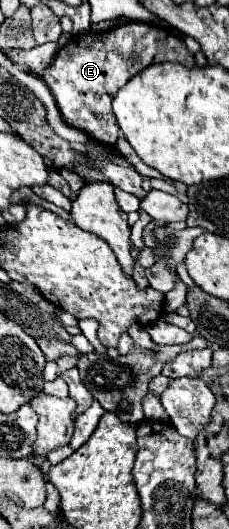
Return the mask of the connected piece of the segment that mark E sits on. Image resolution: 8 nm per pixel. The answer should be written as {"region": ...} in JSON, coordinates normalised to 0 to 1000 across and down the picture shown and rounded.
{"region":[[[563,40],[476,59],[362,59],[310,66],[310,74],[240,100],[231,119],[188,134],[188,153],[223,168],[284,233],[371,248],[450,274],[502,274],[520,263],[520,236],[485,210],[493,183],[581,142],[712,115],[843,127],[843,104],[782,70],[651,43]]]}

